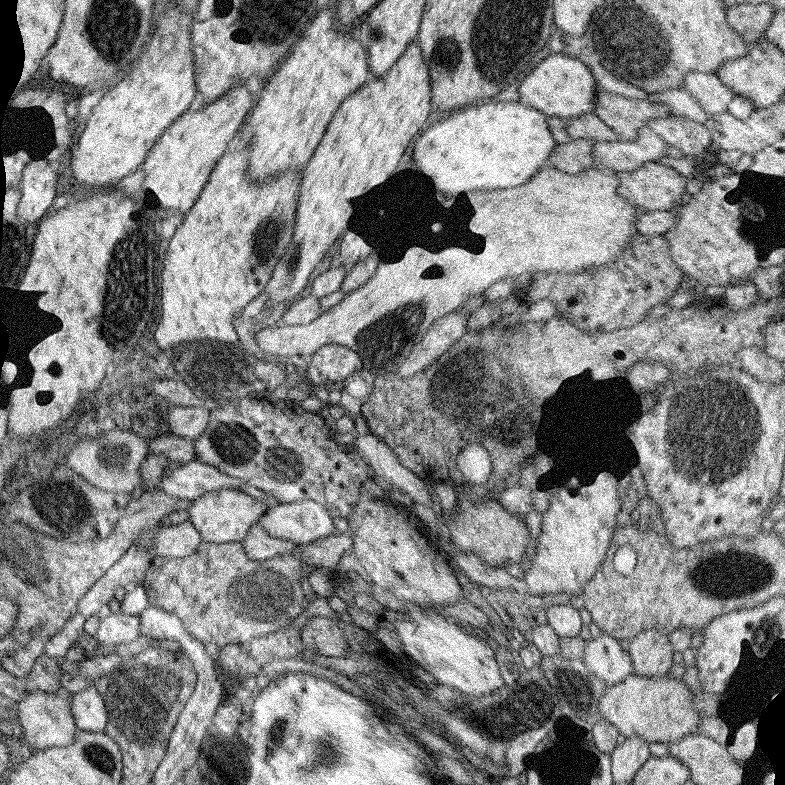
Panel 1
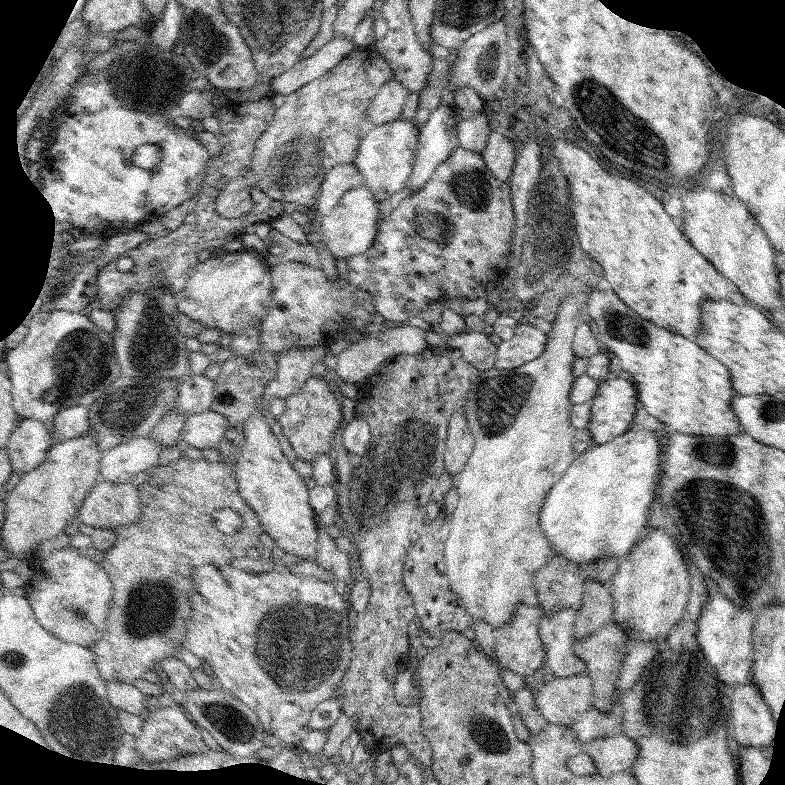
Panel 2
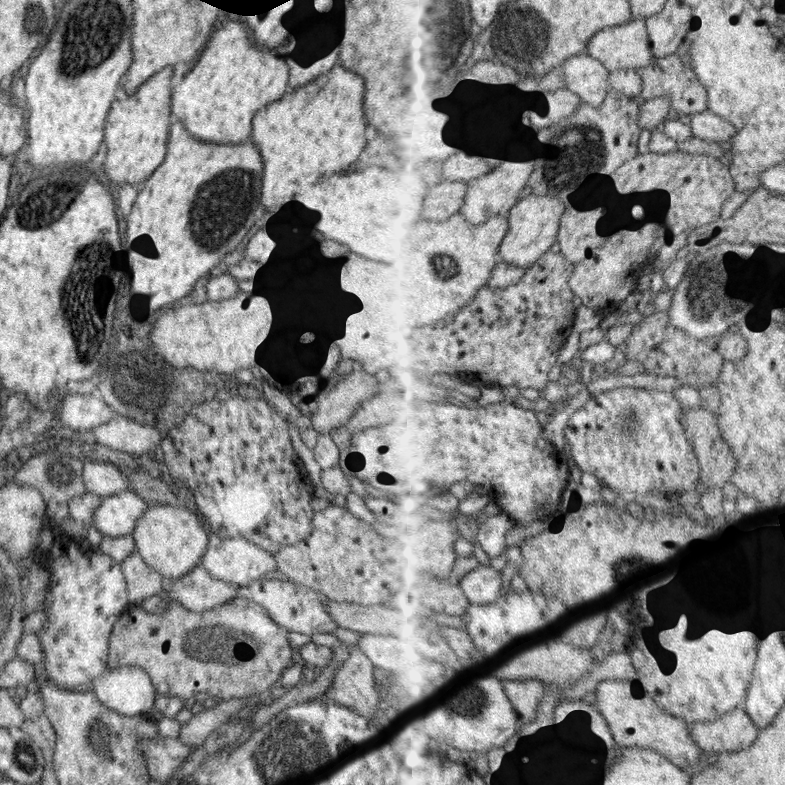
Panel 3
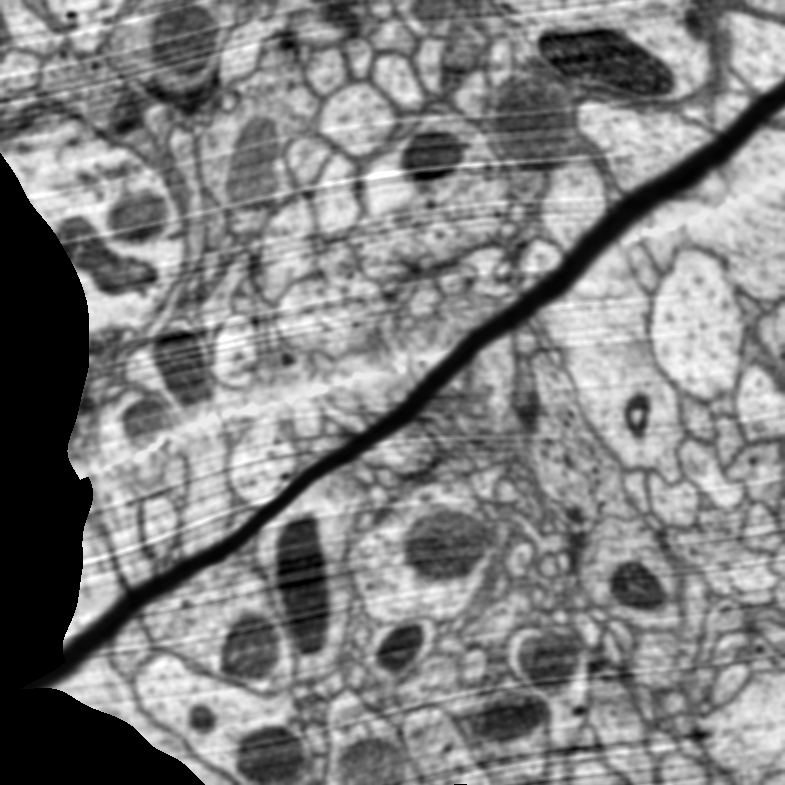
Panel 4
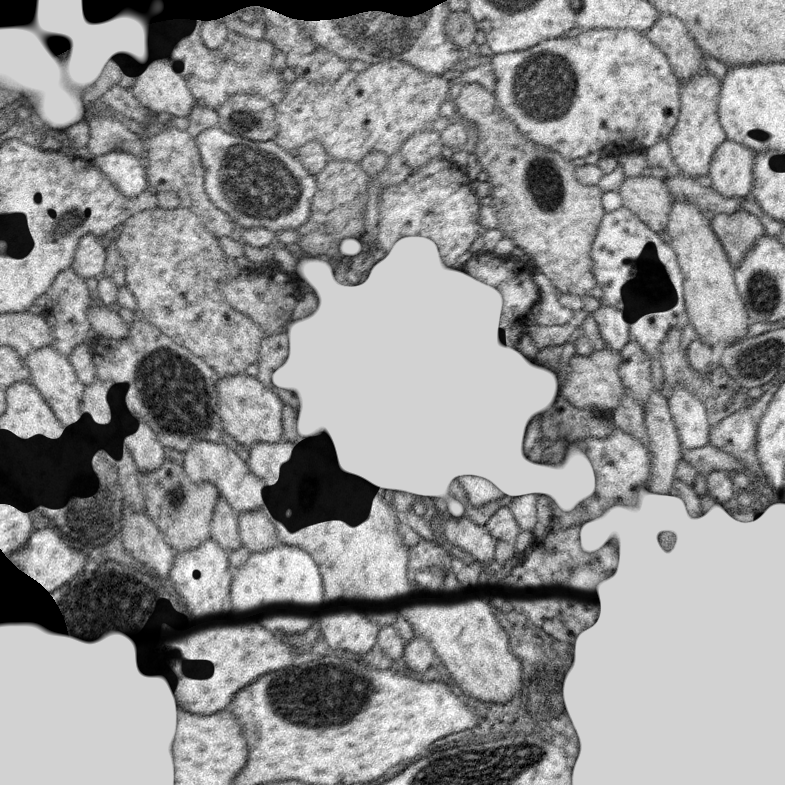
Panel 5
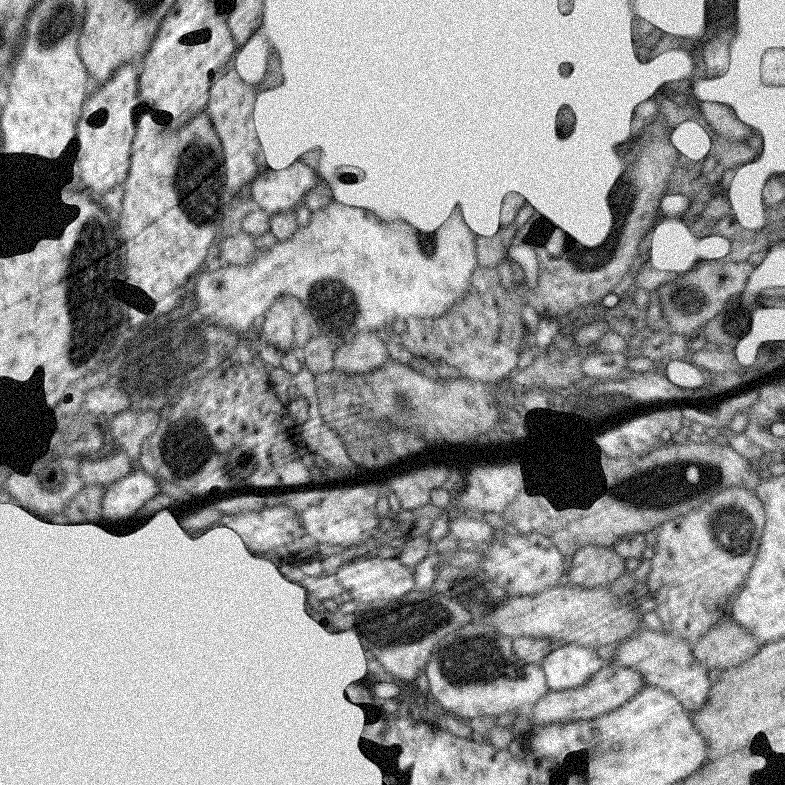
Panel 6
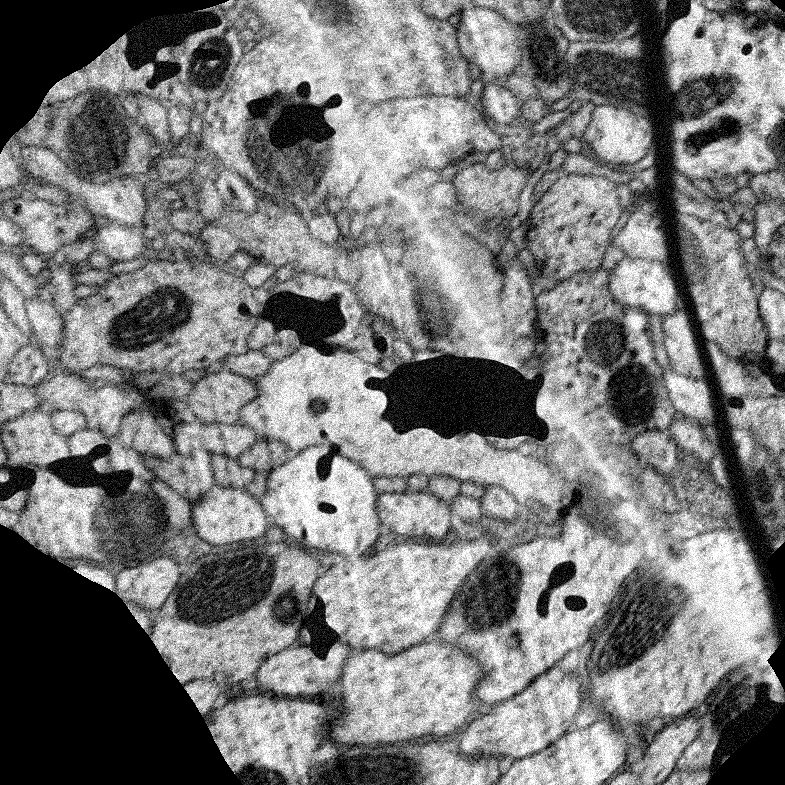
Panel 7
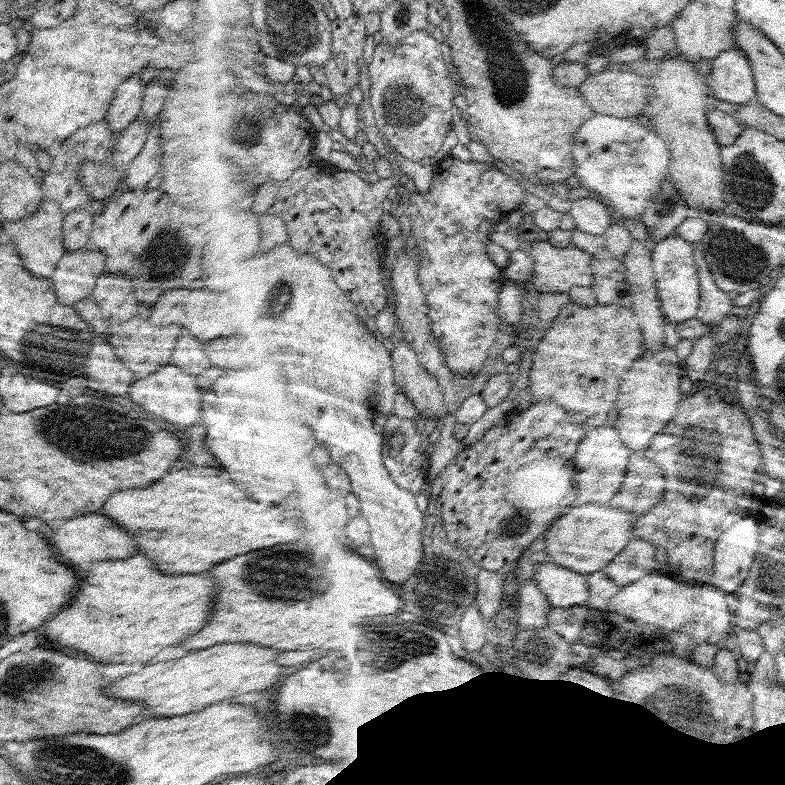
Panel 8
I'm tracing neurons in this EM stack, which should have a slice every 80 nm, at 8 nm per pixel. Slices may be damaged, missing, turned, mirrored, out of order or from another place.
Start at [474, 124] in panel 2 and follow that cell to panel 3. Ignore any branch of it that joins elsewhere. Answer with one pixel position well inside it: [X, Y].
[107, 480]

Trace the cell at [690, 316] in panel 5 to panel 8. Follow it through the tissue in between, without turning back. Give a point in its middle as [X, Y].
[678, 109]

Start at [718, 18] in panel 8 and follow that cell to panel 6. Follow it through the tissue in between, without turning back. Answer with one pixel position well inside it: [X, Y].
[666, 662]

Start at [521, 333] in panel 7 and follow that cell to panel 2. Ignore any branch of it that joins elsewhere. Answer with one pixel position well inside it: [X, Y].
[355, 365]

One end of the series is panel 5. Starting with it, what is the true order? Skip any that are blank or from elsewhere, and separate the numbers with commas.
5, 3, 8, 4, 6, 7, 1, 2

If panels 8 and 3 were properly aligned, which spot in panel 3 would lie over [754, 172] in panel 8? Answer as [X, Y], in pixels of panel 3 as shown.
[482, 704]

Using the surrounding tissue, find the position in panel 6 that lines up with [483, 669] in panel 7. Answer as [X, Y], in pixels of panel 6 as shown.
[164, 141]

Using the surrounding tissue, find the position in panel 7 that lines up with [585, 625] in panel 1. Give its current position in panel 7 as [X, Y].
[476, 73]

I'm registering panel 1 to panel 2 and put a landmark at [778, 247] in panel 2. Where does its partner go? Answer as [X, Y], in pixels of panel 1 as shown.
[170, 124]

